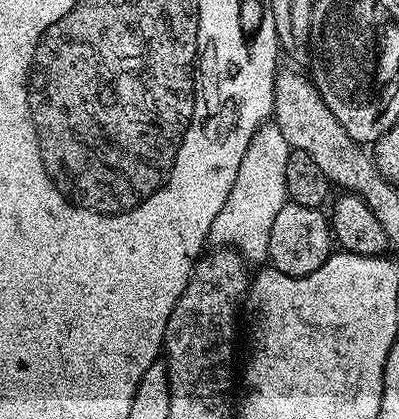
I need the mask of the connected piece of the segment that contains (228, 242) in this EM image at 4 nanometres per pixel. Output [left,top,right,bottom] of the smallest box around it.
[208,121,289,264]

